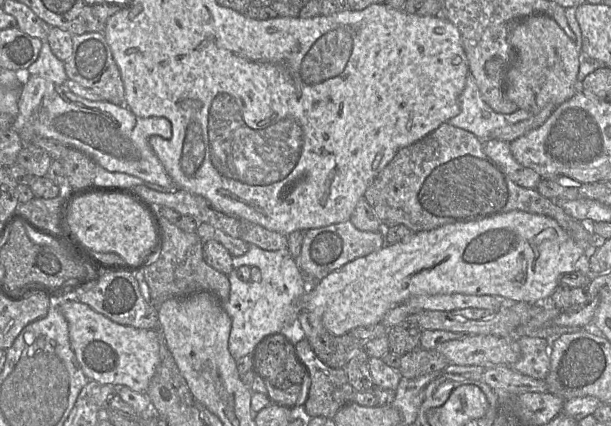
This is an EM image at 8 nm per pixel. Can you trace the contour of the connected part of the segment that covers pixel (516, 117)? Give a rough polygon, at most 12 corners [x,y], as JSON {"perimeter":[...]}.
{"perimeter":[[469,72],[460,95],[460,113],[448,124],[481,141],[495,130],[528,119],[518,109],[495,112]]}

